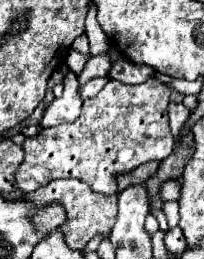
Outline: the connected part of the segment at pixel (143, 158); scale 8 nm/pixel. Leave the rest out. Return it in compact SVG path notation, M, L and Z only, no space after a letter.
M151 78L143 84L129 86L119 84L117 80L109 80L105 88L95 96L83 102L81 116L73 124L59 124L53 128L43 128L37 136L27 138L23 144L25 160L17 170L17 186L21 192L29 194L35 192L41 186L47 186L51 180L57 178L77 178L89 184L99 194L117 194L117 176L133 172L137 166L149 162L149 160L165 160L175 146L175 140L171 140L169 120L167 120L167 108L169 108L169 88L167 84Z

